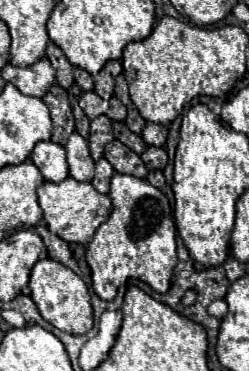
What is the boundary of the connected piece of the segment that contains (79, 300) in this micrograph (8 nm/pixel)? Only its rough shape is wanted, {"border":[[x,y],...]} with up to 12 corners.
{"border":[[44,258],[30,274],[40,316],[68,334],[92,324],[84,280]]}

